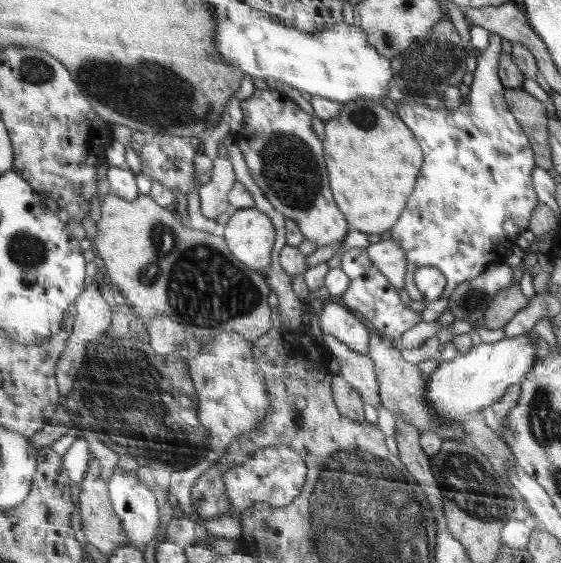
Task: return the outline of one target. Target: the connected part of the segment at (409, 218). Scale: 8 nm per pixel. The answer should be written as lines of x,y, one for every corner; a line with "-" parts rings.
490,33
489,46
481,51
476,52
477,68
473,71
473,81
469,85
469,95
467,96
467,102
459,105
458,107
448,109
447,107
433,108
425,106
424,104
417,104
417,102
403,102
403,104
397,104
397,113
405,121
409,122
409,126
413,126
413,134
417,134
417,138
421,138
421,146
425,146
425,170
420,170
421,182
415,183
413,192
409,195
409,200
401,213
399,220
391,228
391,239
400,243
402,247
407,251
407,276
404,278
404,292
407,299
424,301
423,293
416,287
414,283
414,274
421,266
435,266
438,268
446,278
445,290
442,294
444,298
448,298
450,294
457,288
457,286
463,284
465,281
472,281
473,278
477,278
484,272
489,266
497,266
505,263
505,252
515,246
517,242
517,236
528,230
529,220
531,220
531,214
535,210
535,206
539,204
537,194
533,192
533,184
531,184
531,172
536,165
536,154
532,150
531,139
524,133
523,127
520,125
519,120
511,111
511,107
508,105
507,96
504,94
504,85
500,81
499,76
499,64
500,56
503,50
503,44
501,36
497,33

